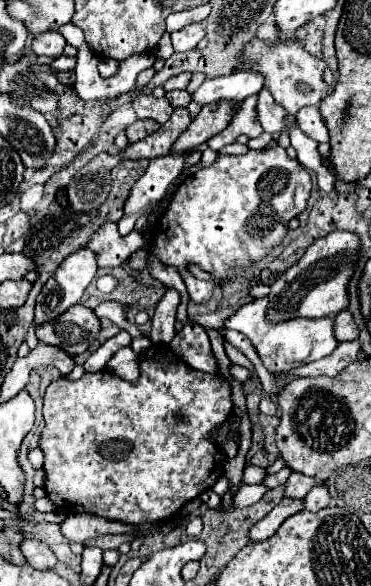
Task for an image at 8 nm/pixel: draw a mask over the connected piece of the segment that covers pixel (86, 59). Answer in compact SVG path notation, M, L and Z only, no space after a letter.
M68 24L68 26L60 26L60 32L62 32L64 36L68 36L68 44L72 44L72 46L76 46L76 48L80 50L80 58L78 58L78 64L76 64L76 70L74 70L74 72L76 72L74 90L76 90L76 94L78 94L82 100L86 100L86 102L110 102L110 100L116 100L116 98L122 96L122 94L132 92L138 72L150 68L150 66L154 64L154 60L156 60L156 56L154 56L152 52L140 54L140 56L132 56L132 58L128 58L128 60L120 61L119 72L116 76L112 76L112 78L102 78L100 72L98 72L98 68L96 68L96 64L98 64L96 52L92 52L92 48L88 48L88 44L84 42L82 30L80 30L78 26L74 26L74 24Z

